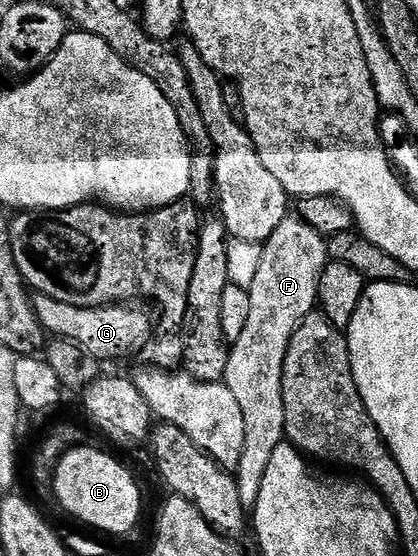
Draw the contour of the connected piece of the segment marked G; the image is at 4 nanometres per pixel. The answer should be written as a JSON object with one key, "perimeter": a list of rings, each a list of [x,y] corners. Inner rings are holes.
{"perimeter":[[[34,293],[31,298],[33,315],[53,338],[66,338],[76,346],[82,346],[92,358],[121,358],[145,345],[155,322],[141,304],[114,304],[112,306],[72,306],[63,304],[46,294]]]}

